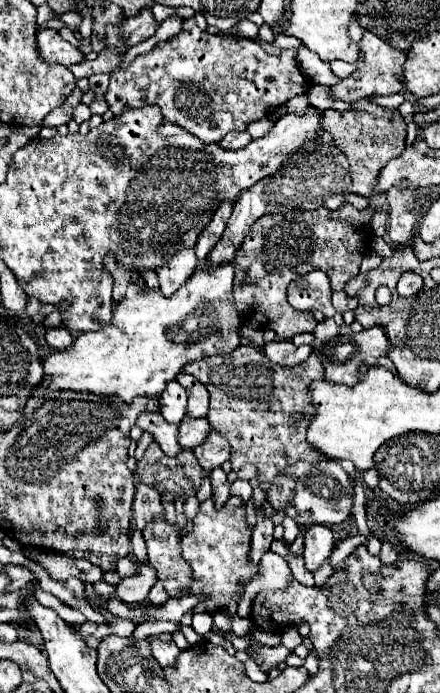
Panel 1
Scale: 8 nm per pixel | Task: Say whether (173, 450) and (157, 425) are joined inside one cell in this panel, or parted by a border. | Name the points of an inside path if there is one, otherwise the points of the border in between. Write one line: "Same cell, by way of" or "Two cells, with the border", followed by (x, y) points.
Same cell, by way of (165, 438)

